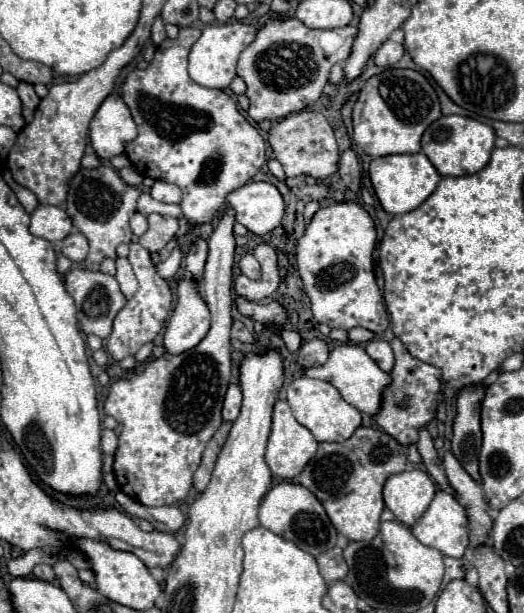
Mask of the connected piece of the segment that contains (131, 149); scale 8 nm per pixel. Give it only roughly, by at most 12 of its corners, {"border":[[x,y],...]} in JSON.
{"border":[[197,27],[157,47],[121,97],[125,155],[211,221],[265,163],[225,91],[187,75]]}

